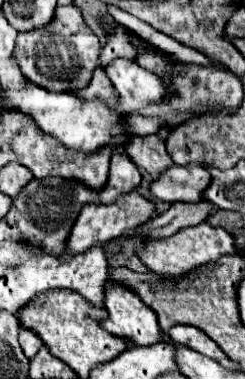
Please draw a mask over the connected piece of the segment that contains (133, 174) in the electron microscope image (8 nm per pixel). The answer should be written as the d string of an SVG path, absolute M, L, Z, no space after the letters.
M113 152L107 186L103 192L93 196L103 204L113 204L119 196L137 190L139 184L141 184L141 174L139 168L133 164L133 160L129 160L125 152Z

